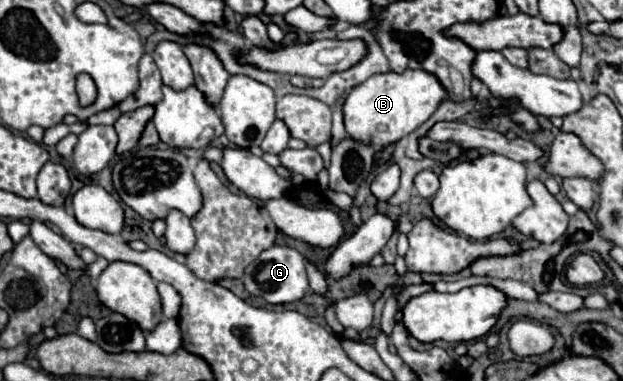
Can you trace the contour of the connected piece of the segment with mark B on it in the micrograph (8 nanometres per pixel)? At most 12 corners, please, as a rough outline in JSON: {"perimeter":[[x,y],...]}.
{"perimeter":[[373,75],[343,103],[347,135],[381,149],[445,99],[435,75]]}

